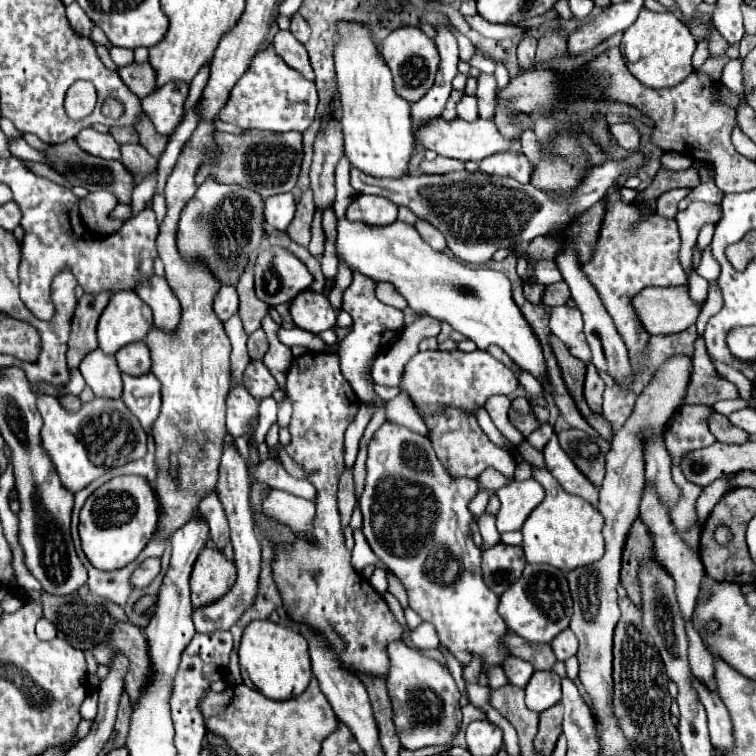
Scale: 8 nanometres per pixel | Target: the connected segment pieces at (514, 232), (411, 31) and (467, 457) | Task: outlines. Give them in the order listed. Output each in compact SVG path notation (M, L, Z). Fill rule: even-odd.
M634 154L628 162L606 162L602 166L592 166L588 178L580 182L580 190L568 198L568 202L552 202L544 190L536 190L532 184L520 184L512 178L490 176L484 172L452 172L446 176L424 176L414 178L372 178L356 168L350 172L350 184L358 194L380 194L396 202L398 206L408 206L416 216L436 226L448 242L454 256L470 264L486 264L498 248L512 248L522 242L532 242L536 236L548 236L548 230L556 222L568 222L572 214L582 214L594 206L606 190L620 180L624 172L630 172L644 164L644 154Z
M400 26L396 28L380 46L380 54L394 76L394 88L396 94L400 94L406 102L418 102L434 82L434 76L438 72L440 54L436 50L436 44L432 38L428 38L420 26Z
M440 410L440 414L424 414L424 422L438 460L452 478L478 478L486 468L494 468L508 478L514 476L516 454L490 442L472 414L464 414L464 410Z

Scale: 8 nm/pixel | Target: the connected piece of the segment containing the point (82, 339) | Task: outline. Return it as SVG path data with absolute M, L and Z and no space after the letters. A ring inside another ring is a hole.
M84 294L78 300L76 314L72 318L72 334L68 340L68 366L70 368L78 368L82 358L98 348L96 324L106 304L108 304L108 294L100 294L100 296Z

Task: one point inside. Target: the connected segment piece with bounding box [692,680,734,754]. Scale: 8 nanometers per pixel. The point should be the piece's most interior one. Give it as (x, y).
(719, 721)

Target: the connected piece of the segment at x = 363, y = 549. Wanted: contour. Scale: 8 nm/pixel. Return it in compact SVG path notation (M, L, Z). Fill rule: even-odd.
M360 528L354 530L354 542L356 542L356 544L354 544L354 550L352 550L352 566L354 566L358 572L366 566L366 562L376 564L376 566L380 566L382 570L388 572L386 564L384 564L380 558L374 556L374 552L372 552L372 548L368 546L368 542L366 542L366 538L364 538L364 534L362 534Z

